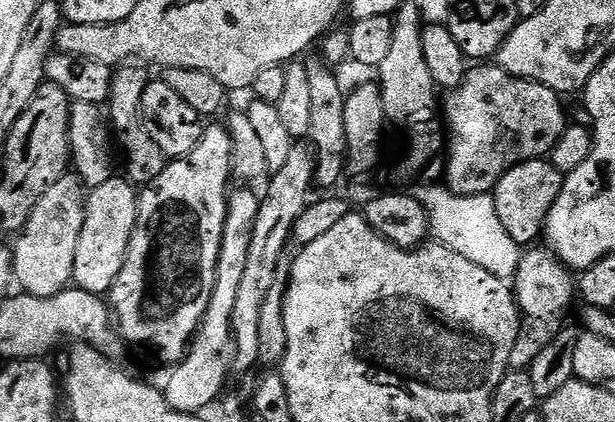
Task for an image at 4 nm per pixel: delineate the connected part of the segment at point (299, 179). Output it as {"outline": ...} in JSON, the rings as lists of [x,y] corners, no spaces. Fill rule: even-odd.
{"outline":[[[291,145],[284,164],[277,167],[271,178],[266,194],[263,193],[259,201],[256,224],[253,226],[252,241],[248,248],[247,263],[244,264],[244,273],[240,279],[239,291],[236,292],[236,303],[232,310],[230,327],[234,340],[233,369],[238,372],[248,371],[260,360],[260,306],[268,289],[272,288],[275,279],[275,270],[283,259],[284,246],[292,236],[296,220],[303,214],[308,205],[308,190],[316,171],[316,160],[313,151],[305,145]],[[308,196],[308,197],[307,197]]]}

